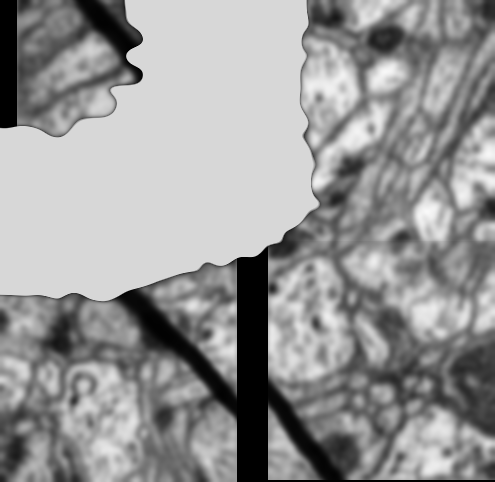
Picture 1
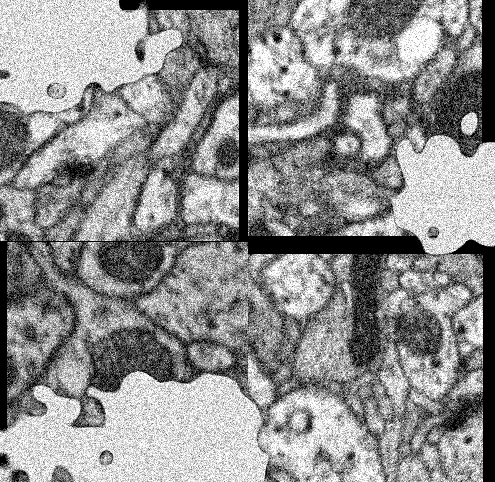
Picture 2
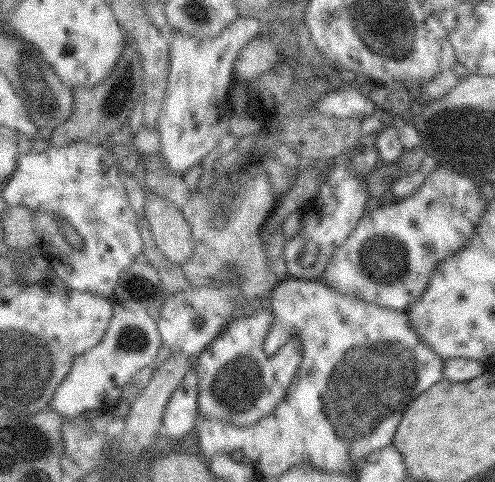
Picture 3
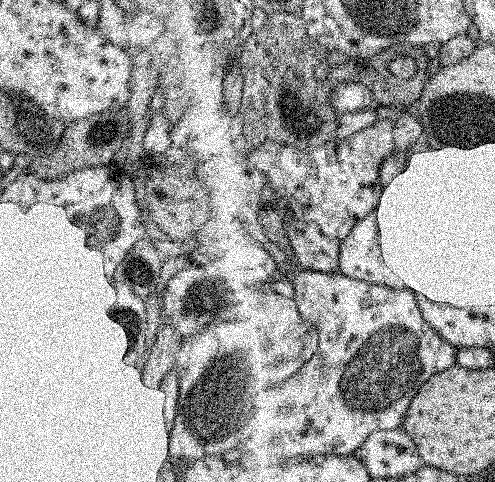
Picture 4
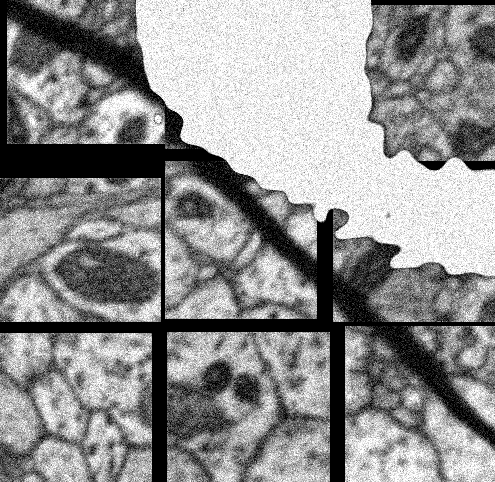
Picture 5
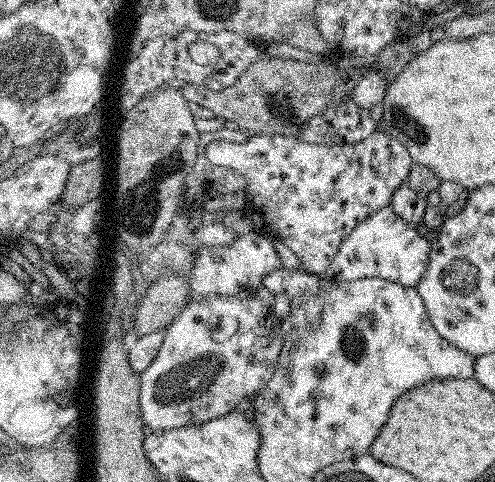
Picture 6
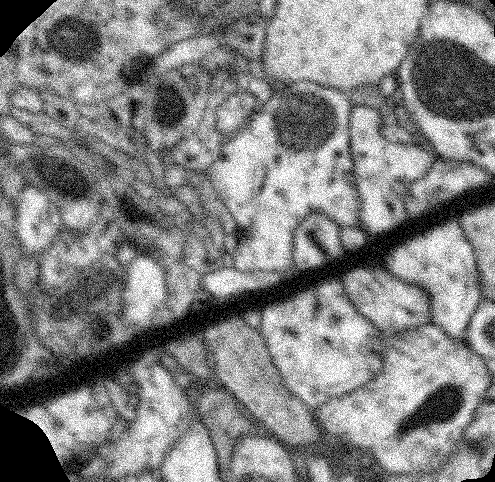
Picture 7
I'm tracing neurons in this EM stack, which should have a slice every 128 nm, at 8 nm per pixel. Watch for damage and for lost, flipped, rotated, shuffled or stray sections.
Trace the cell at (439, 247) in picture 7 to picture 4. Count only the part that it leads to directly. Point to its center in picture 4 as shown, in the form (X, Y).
(303, 415)

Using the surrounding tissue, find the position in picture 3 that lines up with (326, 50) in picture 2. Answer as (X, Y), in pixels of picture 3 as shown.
(343, 41)

